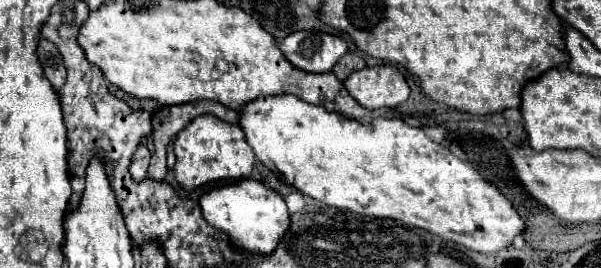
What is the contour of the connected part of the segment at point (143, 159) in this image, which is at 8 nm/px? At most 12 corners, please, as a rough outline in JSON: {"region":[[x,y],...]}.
{"region":[[140,144],[130,166],[132,178],[142,182],[148,174],[150,152]]}

